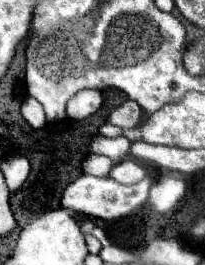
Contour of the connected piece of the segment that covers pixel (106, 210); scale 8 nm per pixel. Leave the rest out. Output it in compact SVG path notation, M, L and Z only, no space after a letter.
M83 174L65 188L61 204L65 208L71 208L71 210L87 214L87 216L95 216L95 218L103 218L103 220L117 220L117 218L125 218L125 216L135 214L145 204L151 182L153 180L147 176L139 184L125 186L125 184L119 184L119 182L111 180L111 178L97 178L97 176Z

